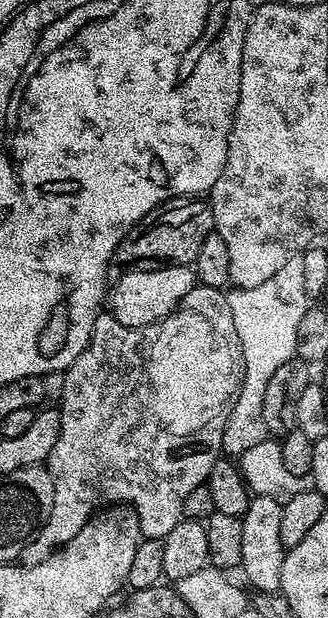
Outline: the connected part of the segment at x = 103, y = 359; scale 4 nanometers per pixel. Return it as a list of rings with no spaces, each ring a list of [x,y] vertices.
[[[195,285],[178,305],[164,318],[156,323],[146,324],[145,327],[128,328],[115,319],[111,312],[101,312],[96,315],[92,335],[88,341],[88,347],[70,364],[64,371],[64,383],[62,384],[62,396],[58,400],[60,412],[60,431],[58,440],[50,452],[47,460],[47,468],[52,473],[54,480],[54,504],[50,508],[50,516],[44,521],[43,526],[36,532],[35,538],[30,539],[21,552],[19,561],[26,566],[38,564],[43,558],[48,558],[55,550],[59,550],[82,529],[88,519],[101,508],[107,508],[113,504],[132,506],[138,516],[140,533],[144,538],[163,539],[184,518],[182,504],[194,488],[205,485],[210,476],[210,468],[220,457],[222,451],[222,432],[226,428],[226,420],[230,420],[230,412],[234,412],[234,404],[238,404],[238,392],[242,392],[242,380],[244,379],[244,357],[242,356],[242,344],[238,340],[238,332],[234,332],[234,316],[230,316],[230,304],[228,295],[221,288]]]

